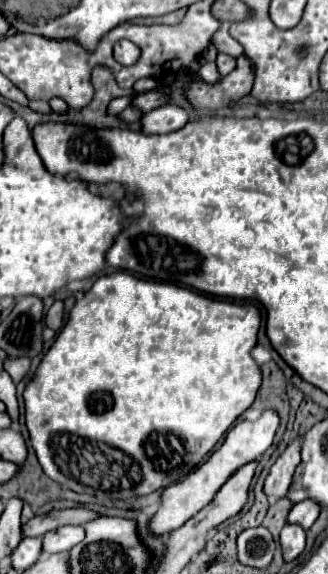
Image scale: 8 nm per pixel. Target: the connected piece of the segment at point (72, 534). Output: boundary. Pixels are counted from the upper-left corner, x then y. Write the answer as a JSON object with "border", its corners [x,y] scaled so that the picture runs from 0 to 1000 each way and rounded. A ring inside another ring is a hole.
{"border":[[[189,916],[146,930],[134,930],[134,962],[171,965],[195,958],[220,958],[220,951],[244,948],[256,941],[262,923],[250,916]]]}

